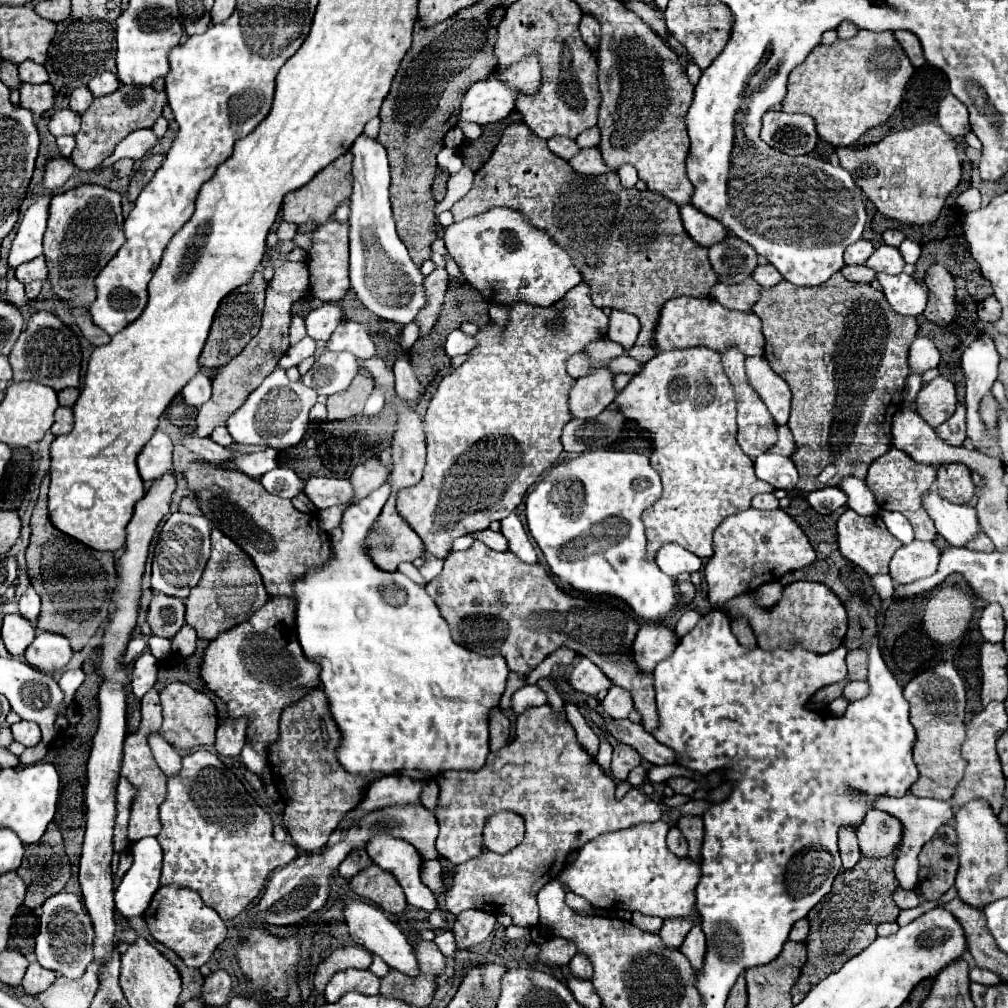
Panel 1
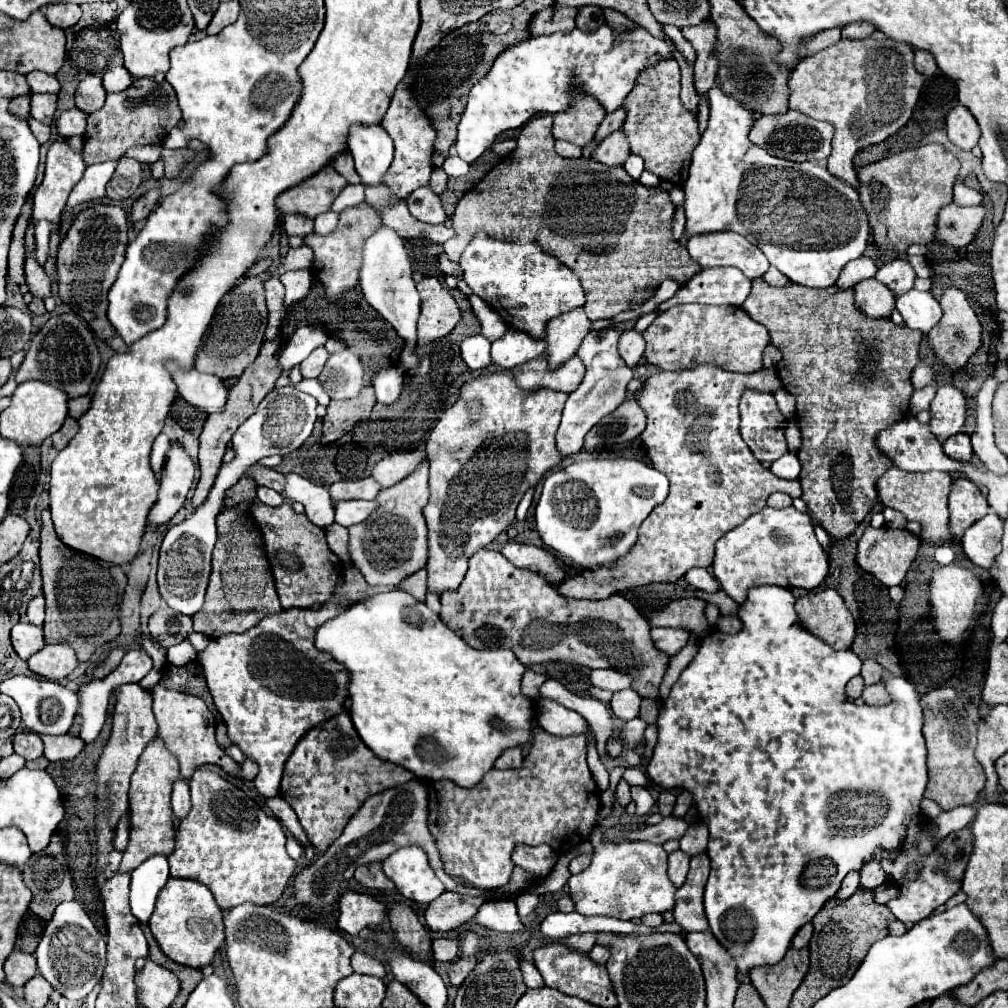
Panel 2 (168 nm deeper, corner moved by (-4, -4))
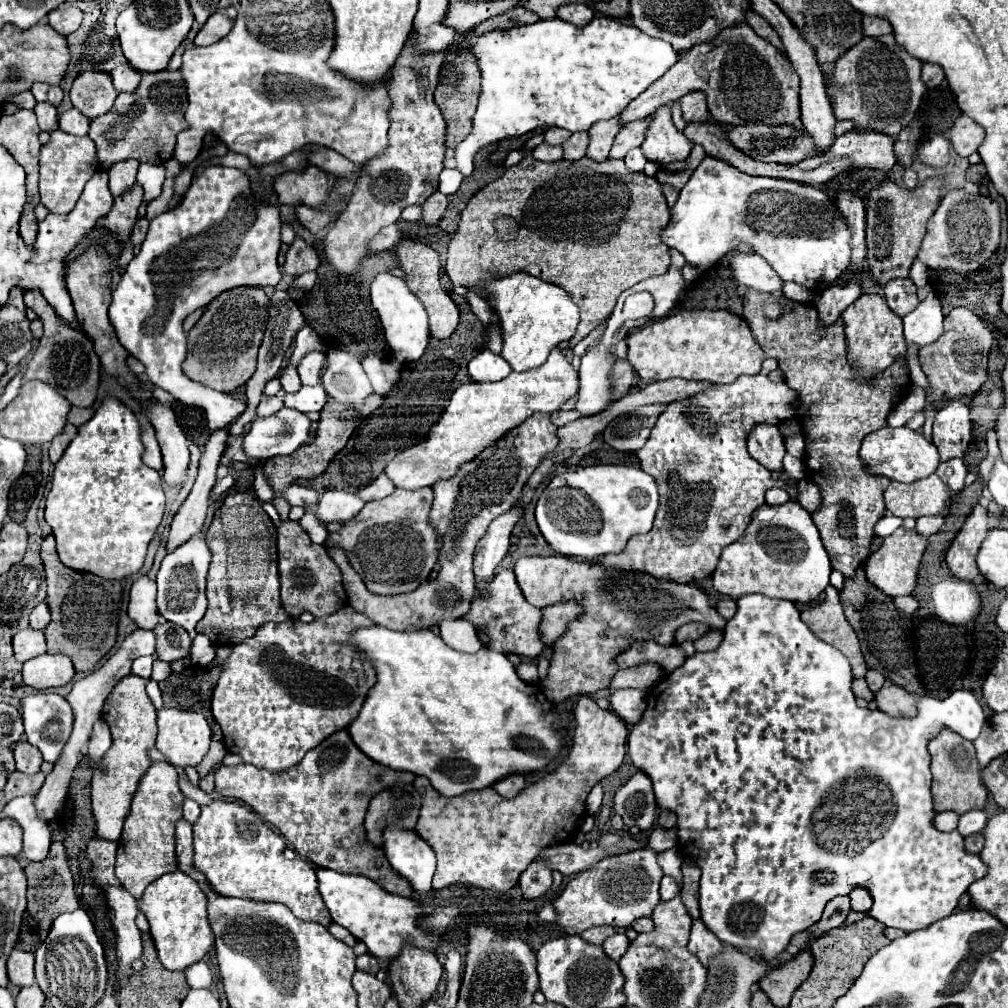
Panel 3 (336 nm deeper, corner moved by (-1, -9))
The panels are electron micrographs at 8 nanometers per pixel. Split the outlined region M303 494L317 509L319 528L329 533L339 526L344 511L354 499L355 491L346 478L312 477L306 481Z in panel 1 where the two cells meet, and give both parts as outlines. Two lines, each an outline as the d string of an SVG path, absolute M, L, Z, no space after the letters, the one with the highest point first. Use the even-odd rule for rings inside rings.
M312 477L306 481L303 494L311 500L317 512L349 504L353 501L355 491L352 483L346 478Z
M349 504L332 506L330 508L325 508L325 510L316 512L316 515L318 515L319 528L322 528L326 533L337 528L341 522L340 520L342 520L343 513L348 506Z

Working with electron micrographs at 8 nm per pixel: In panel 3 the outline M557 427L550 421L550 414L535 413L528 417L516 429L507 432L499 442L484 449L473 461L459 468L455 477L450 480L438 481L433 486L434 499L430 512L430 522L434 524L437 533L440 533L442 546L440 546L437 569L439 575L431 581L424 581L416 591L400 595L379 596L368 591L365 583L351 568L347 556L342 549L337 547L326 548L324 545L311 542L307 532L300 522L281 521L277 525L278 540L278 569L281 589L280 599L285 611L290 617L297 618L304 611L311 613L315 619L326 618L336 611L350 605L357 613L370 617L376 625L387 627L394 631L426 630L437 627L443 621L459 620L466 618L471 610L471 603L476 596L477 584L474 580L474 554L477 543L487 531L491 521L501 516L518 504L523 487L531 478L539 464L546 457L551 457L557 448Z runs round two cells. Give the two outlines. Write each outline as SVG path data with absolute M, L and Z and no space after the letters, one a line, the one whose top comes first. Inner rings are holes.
M535 413L516 429L507 432L495 445L484 449L473 461L459 468L455 477L438 481L432 487L434 499L430 522L442 539L437 564L439 575L431 581L424 581L416 591L391 596L371 593L349 565L345 552L337 547L328 548L331 559L341 568L348 605L357 613L370 617L376 625L394 631L426 630L446 620L466 618L478 588L474 580L476 545L491 521L519 503L527 480L542 460L551 457L557 448L556 431L550 414Z
M281 521L277 525L277 540L280 599L290 617L297 618L307 611L315 619L321 619L347 606L341 568L331 559L324 545L311 542L300 522Z

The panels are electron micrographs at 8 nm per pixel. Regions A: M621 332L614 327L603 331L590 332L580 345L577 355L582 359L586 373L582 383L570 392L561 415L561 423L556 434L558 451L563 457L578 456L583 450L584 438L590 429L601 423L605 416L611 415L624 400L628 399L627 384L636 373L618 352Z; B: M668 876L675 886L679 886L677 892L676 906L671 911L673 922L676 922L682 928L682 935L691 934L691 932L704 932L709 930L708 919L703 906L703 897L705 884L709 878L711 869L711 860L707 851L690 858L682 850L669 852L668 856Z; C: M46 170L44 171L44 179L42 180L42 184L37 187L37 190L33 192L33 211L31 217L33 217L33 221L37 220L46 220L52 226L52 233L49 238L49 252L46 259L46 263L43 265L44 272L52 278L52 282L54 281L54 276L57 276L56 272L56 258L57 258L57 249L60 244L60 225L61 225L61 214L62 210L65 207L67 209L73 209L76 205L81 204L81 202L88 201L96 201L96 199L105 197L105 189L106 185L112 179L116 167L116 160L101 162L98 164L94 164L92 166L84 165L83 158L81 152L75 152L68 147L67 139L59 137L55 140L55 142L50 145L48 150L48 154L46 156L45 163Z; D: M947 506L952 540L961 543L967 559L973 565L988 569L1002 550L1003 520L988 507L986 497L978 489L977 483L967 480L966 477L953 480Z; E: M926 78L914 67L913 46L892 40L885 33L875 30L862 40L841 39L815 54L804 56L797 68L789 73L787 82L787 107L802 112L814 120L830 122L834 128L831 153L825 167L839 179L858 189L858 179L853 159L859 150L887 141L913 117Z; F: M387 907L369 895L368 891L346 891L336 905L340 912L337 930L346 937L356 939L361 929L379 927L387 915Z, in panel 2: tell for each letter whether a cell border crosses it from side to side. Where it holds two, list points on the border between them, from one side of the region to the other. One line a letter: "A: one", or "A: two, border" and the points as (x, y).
A: one
B: two, border (690, 858), (689, 867), (681, 886)
C: two, border (87, 167), (81, 178), (70, 190), (66, 201), (67, 206)
D: two, border (991, 511), (968, 525), (963, 530), (958, 541)
E: one
F: one

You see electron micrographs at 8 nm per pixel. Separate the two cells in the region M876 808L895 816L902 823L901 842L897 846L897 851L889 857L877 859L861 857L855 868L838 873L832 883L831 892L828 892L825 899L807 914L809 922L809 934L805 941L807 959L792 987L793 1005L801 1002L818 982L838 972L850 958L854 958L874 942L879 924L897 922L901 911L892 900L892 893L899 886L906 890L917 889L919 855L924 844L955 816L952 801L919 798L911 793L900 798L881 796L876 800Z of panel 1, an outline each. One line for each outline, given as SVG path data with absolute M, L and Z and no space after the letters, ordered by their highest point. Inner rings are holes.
M907 793L900 798L881 796L876 800L876 808L895 816L902 823L902 838L897 846L894 861L894 875L899 886L906 890L916 890L920 870L919 855L926 842L929 842L941 826L948 824L955 816L952 801L939 801L932 798L919 798Z
M897 851L886 858L861 857L855 868L838 873L832 883L831 892L828 892L825 899L807 914L809 922L809 934L805 941L807 959L798 980L792 987L793 1005L801 1002L818 982L838 972L850 958L854 958L874 942L879 924L897 922L901 911L892 900L892 893L899 887L894 875L896 858Z

